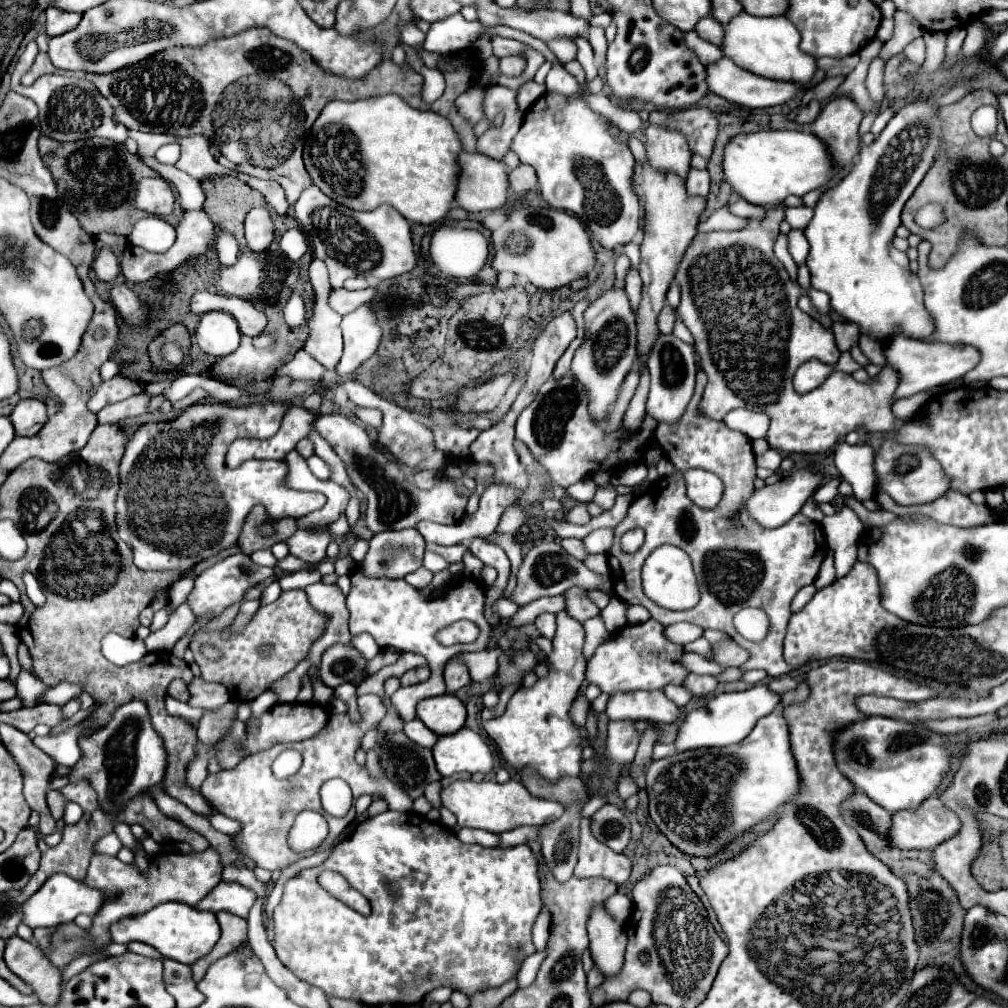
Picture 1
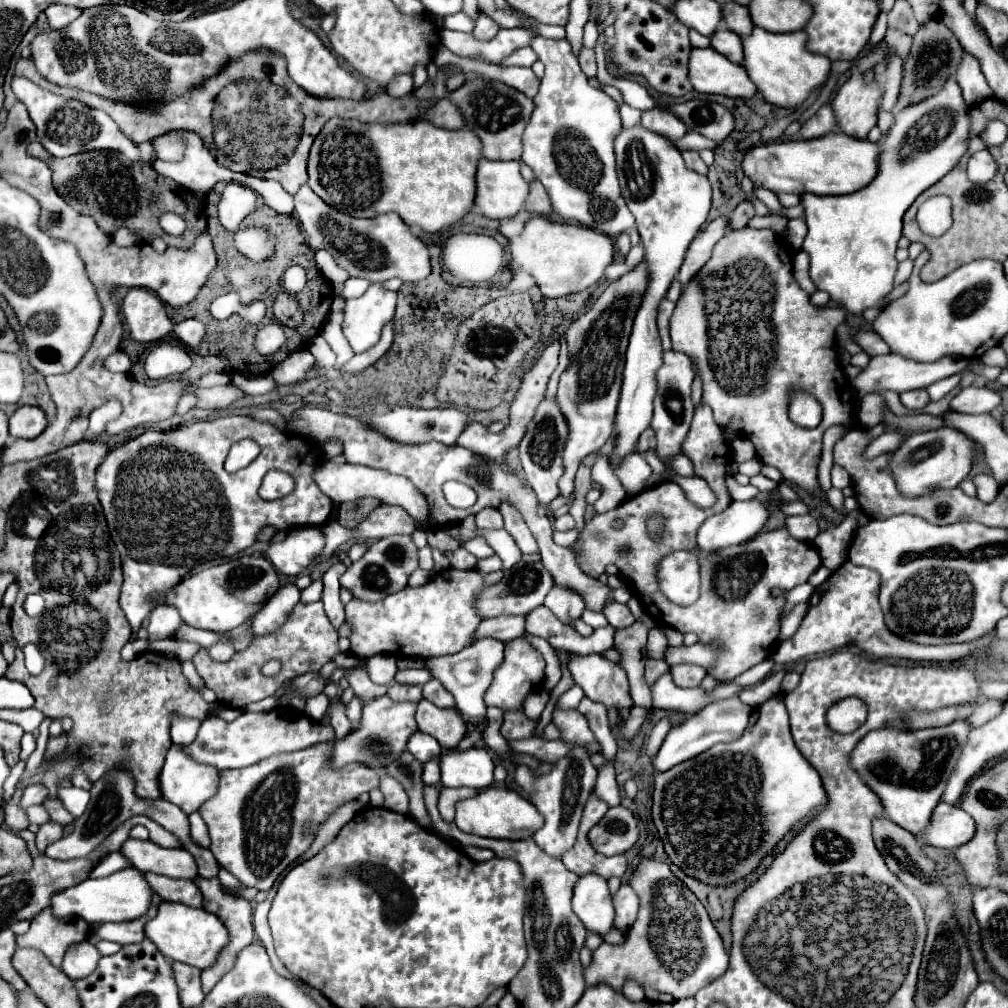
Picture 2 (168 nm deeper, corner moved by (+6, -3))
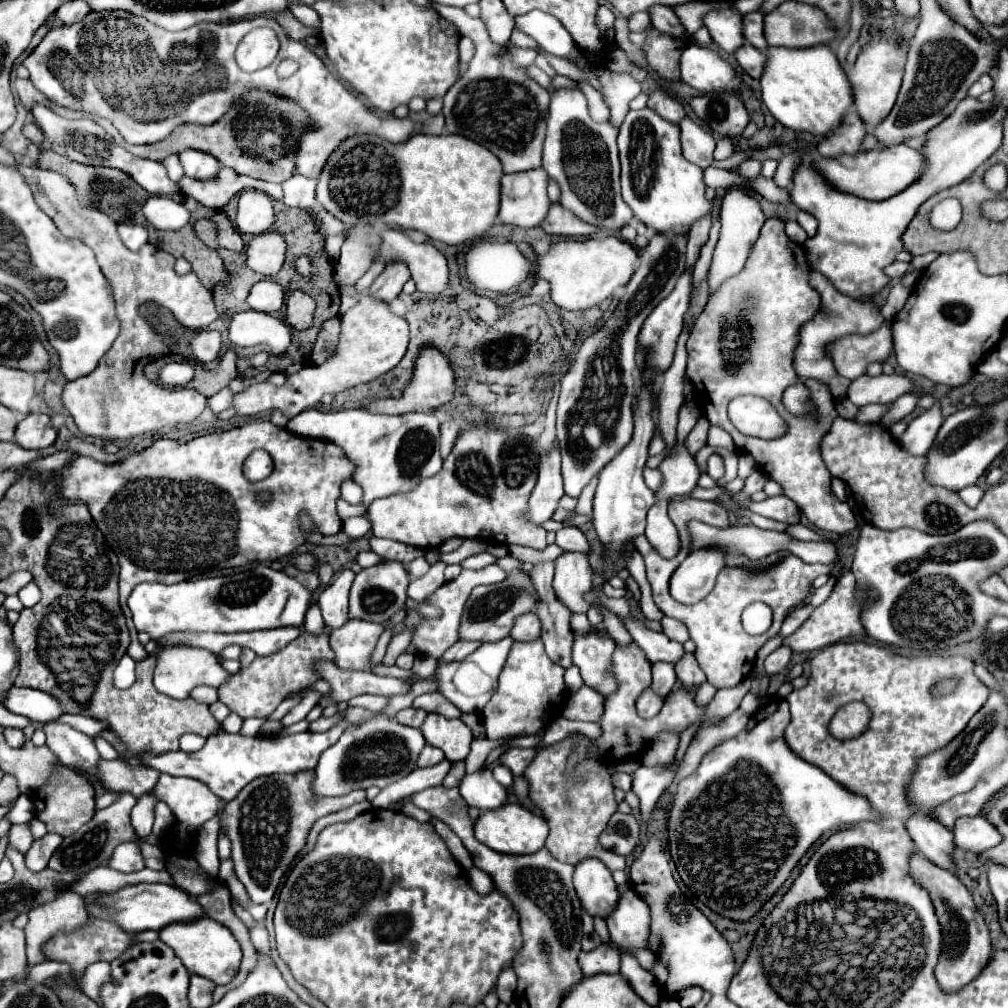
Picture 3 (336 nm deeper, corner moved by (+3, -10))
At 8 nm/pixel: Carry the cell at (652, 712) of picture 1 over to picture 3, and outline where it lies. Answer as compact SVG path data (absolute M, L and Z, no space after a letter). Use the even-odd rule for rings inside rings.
M595 633L589 637L575 635L573 665L581 669L583 683L593 691L601 693L603 697L615 693L617 689L615 675L611 673L613 651L615 651L615 643L605 633L599 633L599 639L595 639Z

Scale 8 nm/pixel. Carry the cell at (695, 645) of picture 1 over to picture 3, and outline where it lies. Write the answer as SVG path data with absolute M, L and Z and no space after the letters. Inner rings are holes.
M663 617L663 619L661 619L661 627L663 627L663 633L665 633L669 639L677 641L677 643L685 643L685 641L689 639L687 627L685 627L681 621L677 621L677 619Z

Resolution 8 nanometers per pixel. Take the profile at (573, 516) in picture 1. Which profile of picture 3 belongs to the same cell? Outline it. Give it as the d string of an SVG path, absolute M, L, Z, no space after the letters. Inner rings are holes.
M563 527L563 529L559 529L555 543L557 543L561 549L565 549L565 551L577 551L577 553L581 551L581 553L585 553L585 555L591 553L585 535L583 535L577 527Z

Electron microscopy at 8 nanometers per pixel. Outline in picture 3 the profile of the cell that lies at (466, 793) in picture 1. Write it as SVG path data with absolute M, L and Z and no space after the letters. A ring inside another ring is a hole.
M507 803L503 809L487 809L479 815L475 821L475 837L499 853L513 853L513 855L525 855L535 853L545 845L549 827L541 815L535 815L527 807L519 803Z

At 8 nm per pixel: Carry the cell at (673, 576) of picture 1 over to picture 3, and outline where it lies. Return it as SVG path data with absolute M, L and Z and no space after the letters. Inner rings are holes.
M699 549L699 553L689 553L689 557L675 569L671 575L671 597L683 605L699 603L715 585L715 577L727 563L727 553L719 553L719 549Z

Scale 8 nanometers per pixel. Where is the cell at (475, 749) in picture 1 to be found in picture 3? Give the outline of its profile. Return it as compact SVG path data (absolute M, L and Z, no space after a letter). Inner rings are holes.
M487 767L475 773L467 773L459 781L459 793L467 805L473 805L481 811L501 807L507 801L507 789L495 781L491 769Z

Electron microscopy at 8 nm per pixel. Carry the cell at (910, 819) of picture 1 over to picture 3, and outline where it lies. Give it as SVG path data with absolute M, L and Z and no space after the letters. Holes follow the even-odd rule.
M983 815L957 819L953 827L953 835L955 835L957 849L971 851L975 855L999 845L999 841L1003 839L999 831Z

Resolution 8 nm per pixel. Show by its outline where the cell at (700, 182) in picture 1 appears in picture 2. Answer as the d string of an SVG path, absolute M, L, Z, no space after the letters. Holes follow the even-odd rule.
M684 150L682 152L684 154L684 160L686 160L686 166L690 168L690 170L698 170L698 174L708 174L708 166L704 164L704 160L700 158L700 154L698 154L698 150Z

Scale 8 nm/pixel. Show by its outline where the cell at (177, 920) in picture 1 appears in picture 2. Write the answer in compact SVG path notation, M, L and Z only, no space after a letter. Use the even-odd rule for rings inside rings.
M162 902L158 914L146 924L144 930L146 930L146 938L152 940L168 960L192 964L200 970L210 968L216 962L216 956L228 944L228 930L216 914L174 902Z

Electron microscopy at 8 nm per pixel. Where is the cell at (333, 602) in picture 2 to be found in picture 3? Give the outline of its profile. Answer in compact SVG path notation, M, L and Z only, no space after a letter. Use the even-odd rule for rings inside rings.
M345 569L331 581L331 585L327 585L319 593L317 603L321 607L325 623L331 629L343 627L349 621L349 617L347 617L347 601L349 601L349 589L351 589L353 577L355 577L355 573L351 569Z

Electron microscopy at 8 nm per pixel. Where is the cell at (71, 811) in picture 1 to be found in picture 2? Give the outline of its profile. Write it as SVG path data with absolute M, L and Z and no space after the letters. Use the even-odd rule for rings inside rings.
M74 786L60 788L60 790L58 790L58 796L60 796L60 800L64 802L64 806L66 806L76 818L86 810L88 800L90 800L90 792L80 790L80 788L74 788Z

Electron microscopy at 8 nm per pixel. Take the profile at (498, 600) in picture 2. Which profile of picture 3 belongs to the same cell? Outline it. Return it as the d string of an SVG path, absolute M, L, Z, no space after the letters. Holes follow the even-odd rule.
M513 569L509 577L497 585L481 585L475 587L465 603L463 619L461 619L461 633L459 639L469 641L499 641L511 633L511 625L515 623L515 617L523 613L531 613L537 605L537 589L525 569Z

